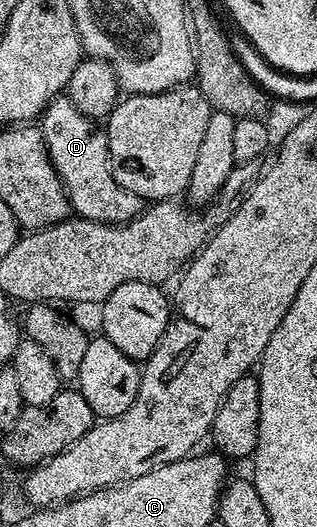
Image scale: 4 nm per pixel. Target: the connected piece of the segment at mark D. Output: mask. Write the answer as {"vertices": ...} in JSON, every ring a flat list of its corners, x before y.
{"vertices":[[62,95,51,101,46,112,40,118,40,128,42,130,42,140,46,142,46,149,50,152,50,162,54,164,54,169,58,177,62,180,62,186,66,188,66,195,70,198,71,210,77,216,87,217,90,221,99,221,105,225,125,225,133,217,139,217,144,208,144,202,140,195,132,195,110,173,109,164,104,160,106,153,106,131,105,128,95,118,85,117,71,103,70,98]]}

